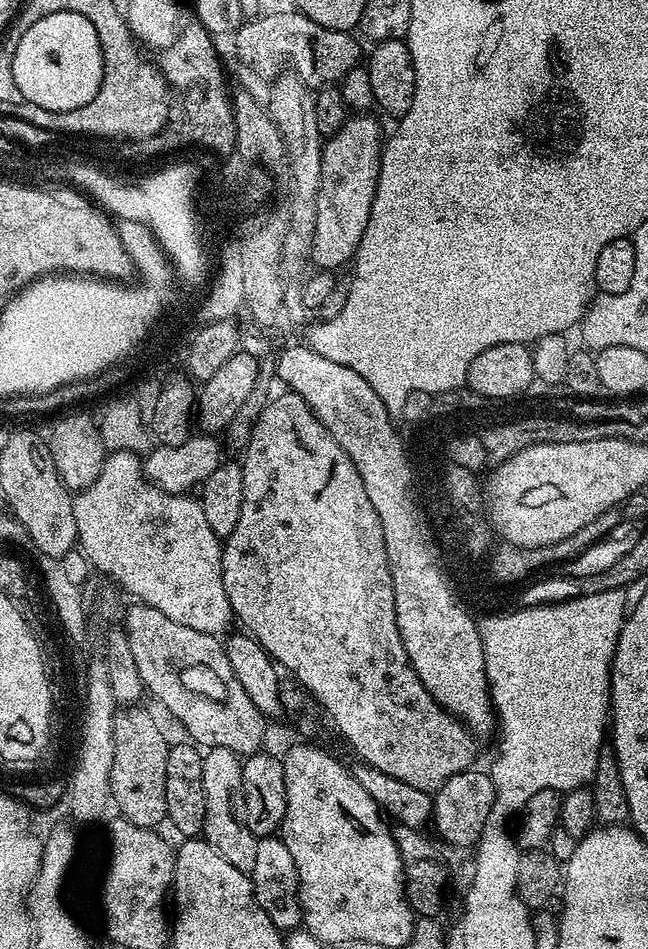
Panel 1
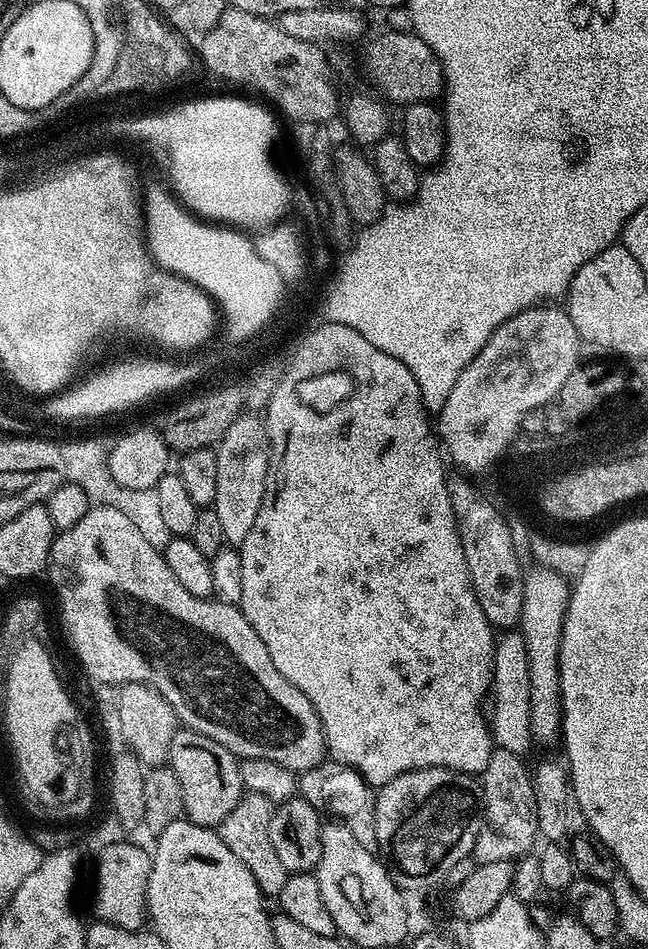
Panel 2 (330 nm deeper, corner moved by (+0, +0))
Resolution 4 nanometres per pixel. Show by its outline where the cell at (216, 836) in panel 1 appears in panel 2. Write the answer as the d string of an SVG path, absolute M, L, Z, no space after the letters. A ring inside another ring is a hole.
M245 791L238 806L234 806L234 810L230 810L230 814L226 814L226 818L222 818L218 825L218 834L222 842L226 842L230 854L234 854L234 858L238 858L238 862L242 862L242 866L246 866L250 874L254 874L261 892L268 898L279 897L282 886L290 875L286 866L282 866L278 859L278 853L274 851L274 842L270 842L270 818L273 807L270 798Z

